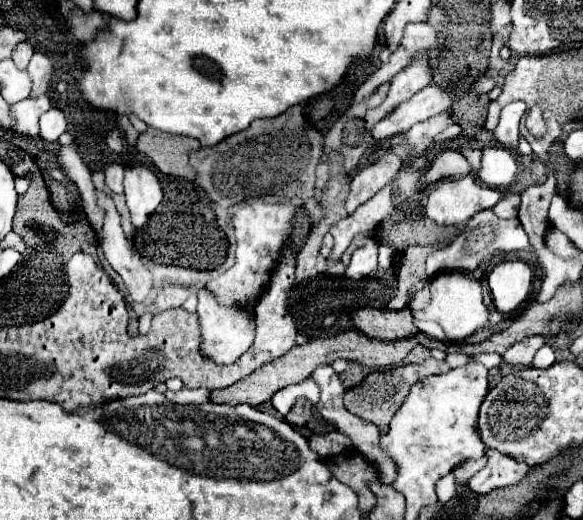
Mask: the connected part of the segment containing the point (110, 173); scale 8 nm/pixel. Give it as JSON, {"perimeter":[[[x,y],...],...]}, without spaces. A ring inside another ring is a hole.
{"perimeter":[[[112,163],[104,169],[104,175],[106,175],[106,185],[110,191],[114,193],[122,193],[122,179],[124,179],[124,167],[120,163]]]}

